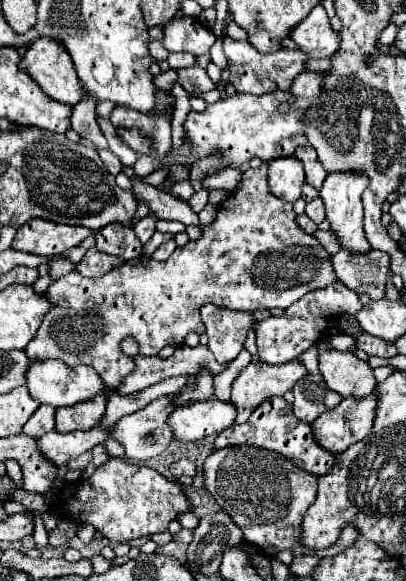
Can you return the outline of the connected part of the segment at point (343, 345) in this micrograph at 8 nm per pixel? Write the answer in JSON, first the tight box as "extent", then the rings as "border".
{"extent":[329,334,356,351],"border":[[[335,334],[329,338],[329,342],[340,351],[347,351],[356,347],[356,342],[353,337],[347,334]]]}

